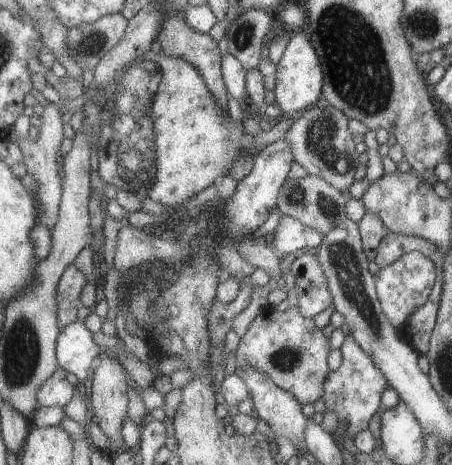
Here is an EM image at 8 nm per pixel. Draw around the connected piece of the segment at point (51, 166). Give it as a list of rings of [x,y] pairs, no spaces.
[[[52,100],[47,102],[40,116],[40,127],[35,139],[31,141],[31,145],[17,145],[17,147],[21,149],[23,155],[21,162],[25,165],[26,174],[30,174],[38,184],[34,192],[38,205],[38,220],[43,220],[44,225],[51,231],[58,219],[58,206],[62,193],[62,179],[59,177],[60,171],[57,171],[61,168],[57,160],[60,158],[58,150],[64,137],[63,123],[61,122],[62,115]]]

